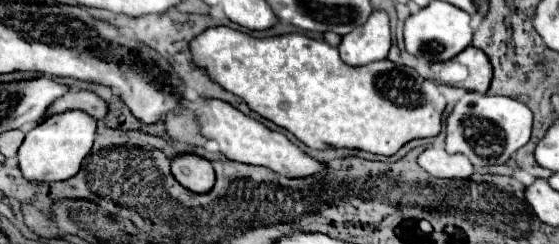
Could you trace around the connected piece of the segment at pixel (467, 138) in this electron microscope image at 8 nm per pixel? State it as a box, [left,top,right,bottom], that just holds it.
[445,92,531,166]

